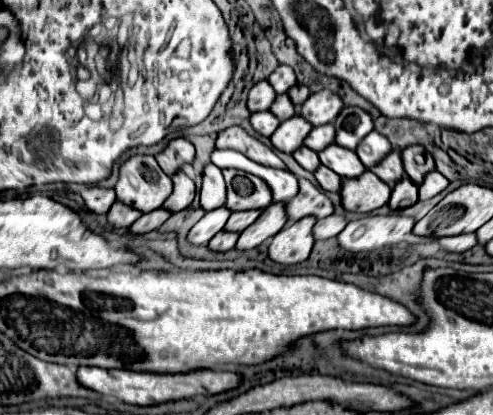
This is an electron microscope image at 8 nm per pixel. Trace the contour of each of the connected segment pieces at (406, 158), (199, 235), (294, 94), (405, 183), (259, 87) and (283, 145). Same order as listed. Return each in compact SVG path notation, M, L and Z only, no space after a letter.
M409 146L407 150L401 150L401 158L403 158L403 166L405 166L407 176L415 184L421 184L425 174L435 168L431 154L427 154L423 146Z
M225 206L207 212L207 214L189 230L187 240L189 240L191 244L195 244L195 246L207 244L217 232L221 232L221 230L225 228L225 222L227 222L229 214L231 214L231 210L227 210Z
M297 84L297 86L293 86L289 92L289 98L291 98L291 102L295 104L295 108L297 108L297 112L299 112L299 106L309 98L309 88L307 86L303 86L303 84Z
M405 176L403 180L399 180L391 192L391 200L389 206L391 210L401 210L407 206L413 206L417 202L417 186L409 182L409 178Z
M267 80L255 84L249 92L249 110L251 112L259 112L259 110L269 110L271 102L275 100L275 90L271 90L271 84Z
M295 114L293 118L279 124L279 128L271 136L271 142L277 150L281 150L285 154L293 154L303 144L303 140L311 132L311 128L313 126L307 124L307 120L303 120L299 114Z

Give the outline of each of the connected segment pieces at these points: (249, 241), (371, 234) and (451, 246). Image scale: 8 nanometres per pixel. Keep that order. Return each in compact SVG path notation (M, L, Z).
M273 202L271 206L267 206L261 216L245 230L241 232L239 240L237 240L237 248L239 250L251 250L257 248L259 244L263 244L267 238L275 236L287 222L285 216L285 204L283 202Z
M401 214L365 216L349 222L339 232L337 240L339 240L339 246L343 246L343 250L351 250L351 252L355 250L371 252L399 242L409 242L409 244L427 242L425 238L419 238L411 232L413 226L415 226L415 220Z
M459 234L459 236L447 236L443 238L443 250L447 252L465 252L477 244L475 234Z

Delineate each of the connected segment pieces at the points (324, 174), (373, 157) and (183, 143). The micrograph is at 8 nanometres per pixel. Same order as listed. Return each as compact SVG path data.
M319 166L315 170L315 178L317 178L317 182L321 184L323 190L329 190L329 192L339 192L341 190L341 178L333 170L329 170L327 166Z
M373 130L371 134L367 134L361 140L361 144L357 146L355 152L361 158L361 162L365 164L365 168L371 168L391 152L391 142L387 142L387 138L383 138L383 134Z
M175 138L169 142L169 146L155 156L161 170L167 174L167 176L173 176L177 170L181 170L183 164L191 164L193 158L195 158L195 148L189 140L185 138Z

